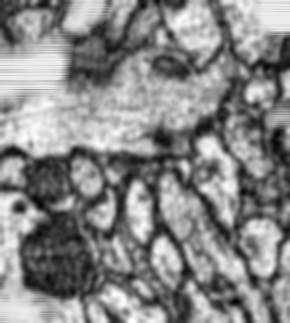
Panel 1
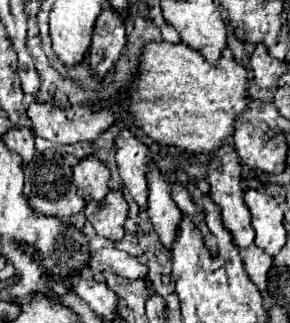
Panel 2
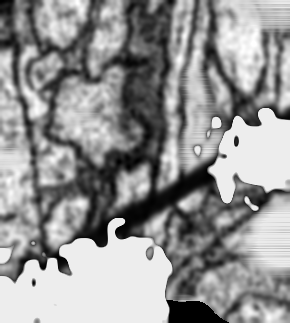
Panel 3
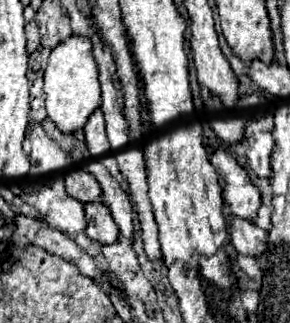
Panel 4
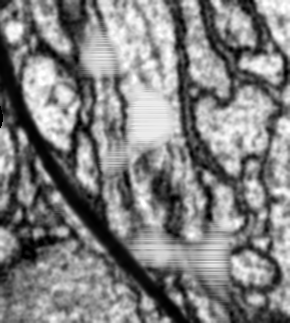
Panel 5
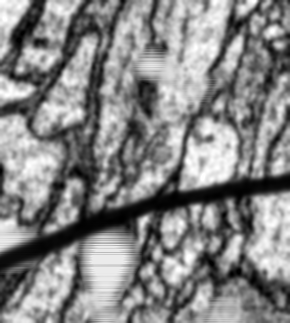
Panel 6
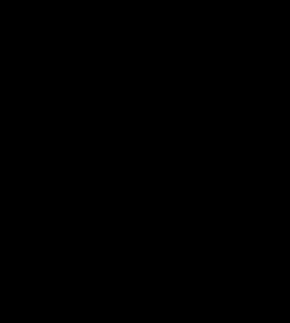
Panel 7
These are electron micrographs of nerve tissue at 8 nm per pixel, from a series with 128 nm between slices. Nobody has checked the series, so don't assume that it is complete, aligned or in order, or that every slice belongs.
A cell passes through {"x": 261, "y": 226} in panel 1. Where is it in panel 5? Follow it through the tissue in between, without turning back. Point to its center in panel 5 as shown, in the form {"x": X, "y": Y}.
{"x": 223, "y": 209}

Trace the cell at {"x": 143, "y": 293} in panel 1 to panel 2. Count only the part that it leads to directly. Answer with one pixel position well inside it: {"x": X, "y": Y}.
{"x": 106, "y": 260}

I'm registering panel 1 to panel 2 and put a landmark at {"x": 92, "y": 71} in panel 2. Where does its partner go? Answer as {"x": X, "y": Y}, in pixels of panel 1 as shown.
{"x": 90, "y": 81}

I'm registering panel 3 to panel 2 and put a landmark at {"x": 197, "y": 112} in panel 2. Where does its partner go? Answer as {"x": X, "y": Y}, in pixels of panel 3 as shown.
{"x": 119, "y": 116}

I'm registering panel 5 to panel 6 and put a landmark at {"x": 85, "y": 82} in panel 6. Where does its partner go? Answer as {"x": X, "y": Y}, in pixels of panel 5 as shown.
{"x": 188, "y": 56}

